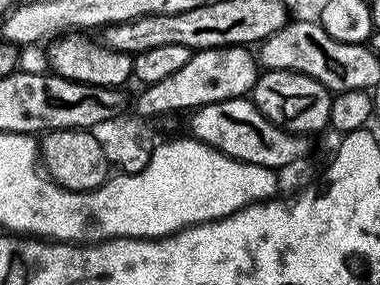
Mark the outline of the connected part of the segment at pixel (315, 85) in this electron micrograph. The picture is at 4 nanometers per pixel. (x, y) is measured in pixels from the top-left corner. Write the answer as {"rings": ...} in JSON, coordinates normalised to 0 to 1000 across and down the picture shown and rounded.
{"rings":[[[695,246],[671,281],[671,309],[655,323],[655,344],[708,428],[763,474],[821,481],[871,428],[874,323],[824,270],[779,249]]]}

